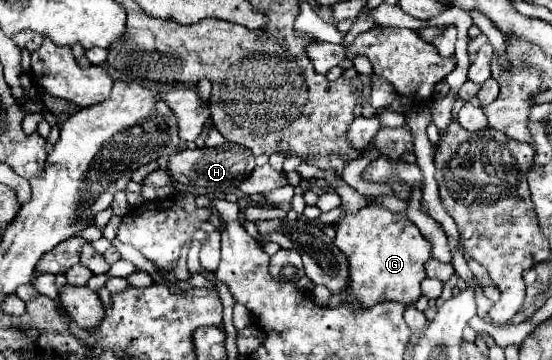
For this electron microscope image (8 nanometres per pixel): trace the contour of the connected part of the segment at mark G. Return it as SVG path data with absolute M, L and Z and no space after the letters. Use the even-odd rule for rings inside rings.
M368 203L354 215L342 217L336 225L334 245L350 259L350 295L364 307L380 301L410 305L420 297L420 283L426 277L424 263L432 257L432 243L406 217L396 215L380 203Z

